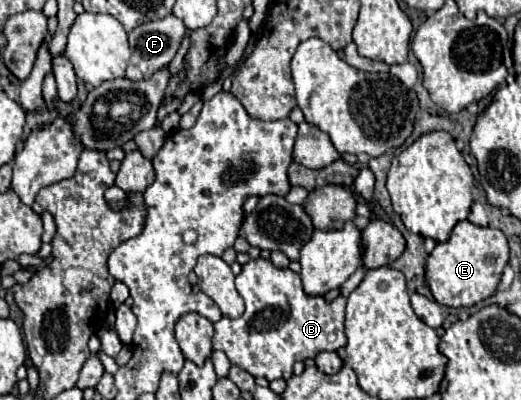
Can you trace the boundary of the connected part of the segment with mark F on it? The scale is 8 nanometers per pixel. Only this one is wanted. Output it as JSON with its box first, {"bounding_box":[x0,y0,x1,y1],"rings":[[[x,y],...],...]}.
{"bounding_box":[126,16,186,82],"rings":[[[166,16],[162,20],[154,20],[154,22],[146,22],[140,24],[138,28],[134,28],[128,34],[128,42],[130,42],[130,50],[132,50],[132,58],[130,64],[126,68],[126,78],[136,82],[136,80],[148,80],[148,76],[152,76],[154,72],[158,72],[160,68],[166,68],[172,58],[176,56],[182,40],[186,34],[186,26],[182,20],[178,20],[176,16]]]}

